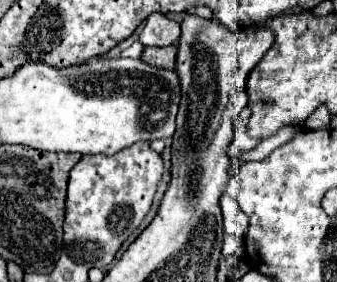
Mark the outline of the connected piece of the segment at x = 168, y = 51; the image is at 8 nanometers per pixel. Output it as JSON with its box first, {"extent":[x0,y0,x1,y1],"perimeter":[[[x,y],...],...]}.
{"extent":[143,45,177,67],"perimeter":[[[175,45],[145,47],[145,51],[143,51],[143,59],[147,63],[157,63],[157,67],[175,67],[175,57],[177,57]]]}

